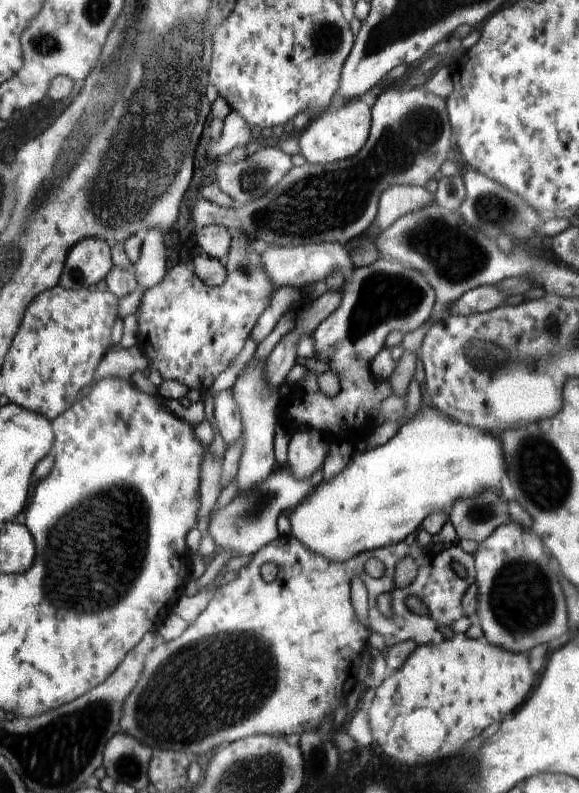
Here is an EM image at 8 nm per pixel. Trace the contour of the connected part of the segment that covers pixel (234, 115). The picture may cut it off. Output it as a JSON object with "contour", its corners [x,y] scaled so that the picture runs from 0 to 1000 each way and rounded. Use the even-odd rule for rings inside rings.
{"contour":[[[397,141],[387,151],[387,161],[377,177],[364,177],[359,184],[358,201],[380,203],[409,184],[425,184],[434,179],[432,159],[411,146],[411,141]]]}

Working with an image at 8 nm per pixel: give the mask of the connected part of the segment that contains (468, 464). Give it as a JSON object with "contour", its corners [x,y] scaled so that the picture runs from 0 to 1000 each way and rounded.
{"contour":[[[734,512],[729,517],[722,517],[717,525],[698,533],[698,537],[691,537],[686,547],[663,560],[663,562],[649,564],[630,571],[611,571],[603,588],[594,590],[594,594],[577,605],[566,605],[566,608],[556,608],[553,613],[546,613],[539,618],[539,623],[532,623],[532,628],[525,628],[504,646],[501,651],[503,676],[508,676],[515,683],[528,686],[528,691],[535,691],[535,696],[546,696],[549,701],[570,706],[570,709],[594,709],[594,706],[604,706],[625,696],[636,696],[636,694],[646,694],[646,691],[660,691],[660,689],[670,689],[674,686],[687,686],[694,683],[701,676],[708,672],[717,672],[727,666],[729,658],[746,648],[746,646],[770,646],[774,653],[777,653],[777,641],[788,631],[794,628],[815,628],[836,618],[857,618],[865,620],[865,604],[874,599],[874,578],[870,578],[870,565],[867,560],[853,552],[851,547],[845,544],[832,544],[831,541],[798,536],[788,530],[777,530],[774,525],[767,525],[751,520],[741,512]]]}

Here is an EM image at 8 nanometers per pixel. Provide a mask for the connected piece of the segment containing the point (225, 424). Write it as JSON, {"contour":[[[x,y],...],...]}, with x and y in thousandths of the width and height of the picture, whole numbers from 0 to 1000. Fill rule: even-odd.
{"contour":[[[392,489],[373,496],[368,521],[377,545],[380,545],[380,550],[383,550],[390,561],[406,559],[413,547],[418,546],[420,537],[402,489]]]}

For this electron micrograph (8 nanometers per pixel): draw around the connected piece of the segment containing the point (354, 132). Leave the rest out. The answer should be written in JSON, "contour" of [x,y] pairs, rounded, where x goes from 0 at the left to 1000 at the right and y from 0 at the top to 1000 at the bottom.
{"contour":[[[622,125],[604,129],[604,131],[594,130],[579,140],[560,141],[534,153],[528,160],[522,163],[518,174],[515,174],[516,193],[525,197],[532,206],[541,208],[558,208],[608,199],[632,182],[641,156],[642,141],[636,131]]]}

